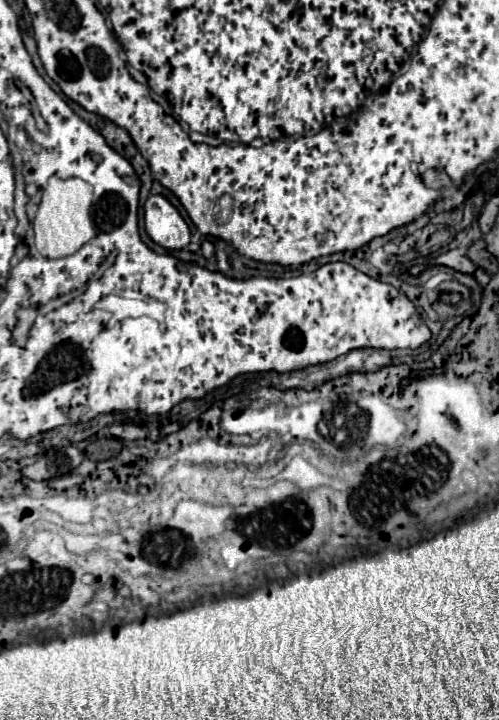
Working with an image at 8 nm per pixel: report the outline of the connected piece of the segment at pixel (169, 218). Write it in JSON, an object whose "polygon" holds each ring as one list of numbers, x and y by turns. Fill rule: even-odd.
{"polygon":[[149,195,145,201,145,231,161,247,181,251,189,245,191,233,179,211,161,195]]}

